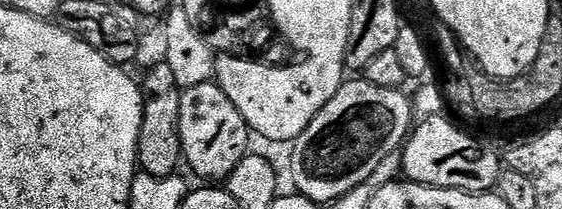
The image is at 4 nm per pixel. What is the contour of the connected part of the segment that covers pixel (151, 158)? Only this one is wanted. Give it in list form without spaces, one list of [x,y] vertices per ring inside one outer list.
[[[161,60],[158,66],[149,70],[149,75],[143,81],[143,124],[139,132],[137,145],[137,161],[140,169],[155,177],[171,177],[178,173],[177,165],[183,162],[181,153],[181,133],[179,132],[179,104],[182,88],[175,80],[169,65]]]

